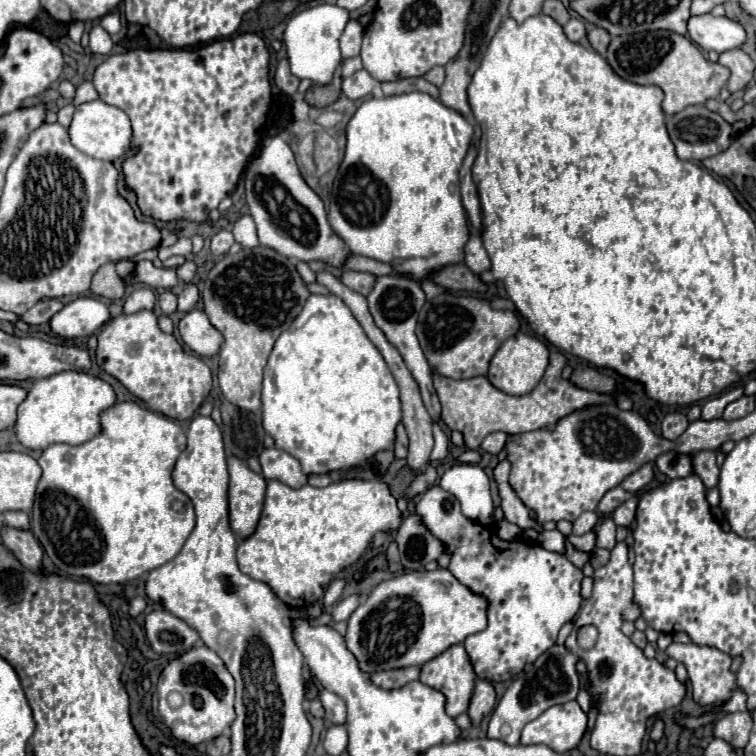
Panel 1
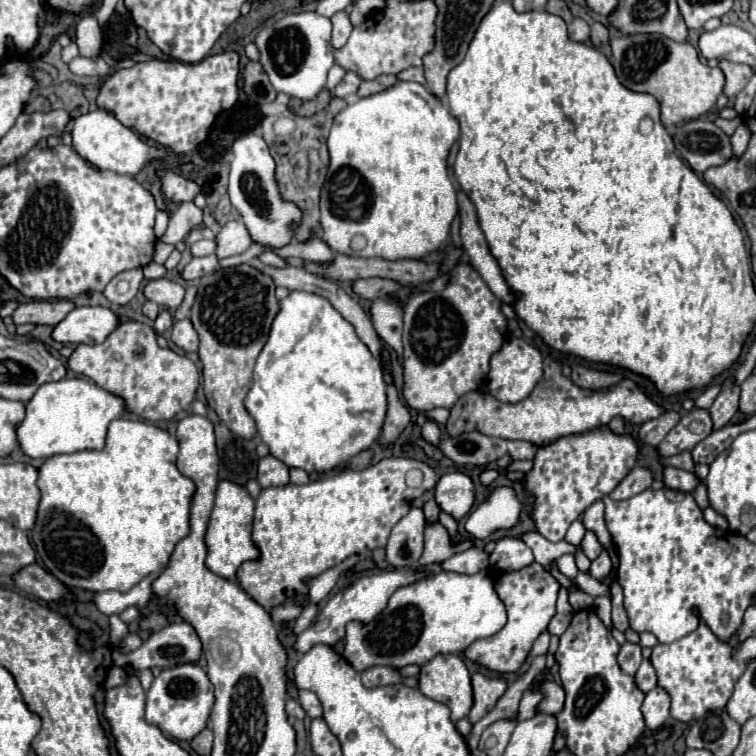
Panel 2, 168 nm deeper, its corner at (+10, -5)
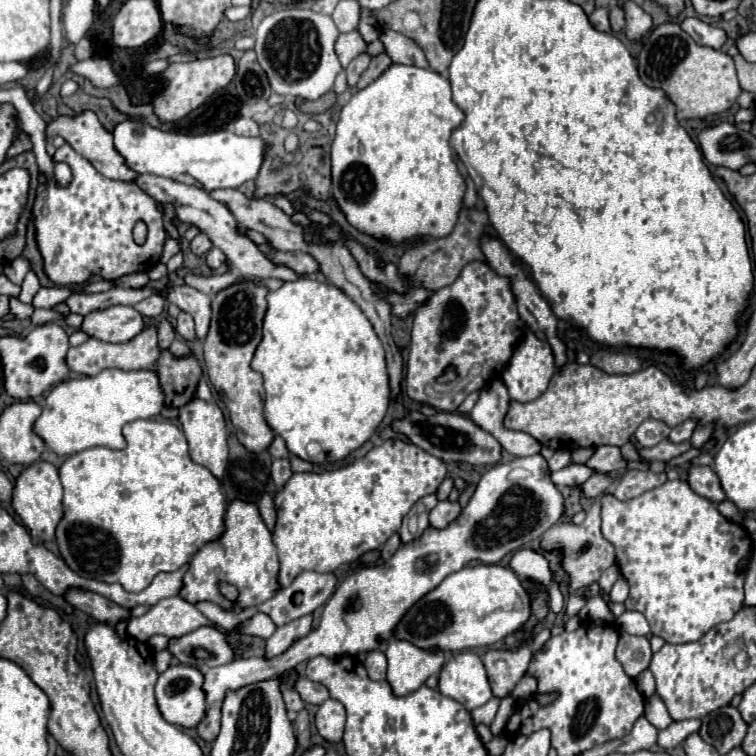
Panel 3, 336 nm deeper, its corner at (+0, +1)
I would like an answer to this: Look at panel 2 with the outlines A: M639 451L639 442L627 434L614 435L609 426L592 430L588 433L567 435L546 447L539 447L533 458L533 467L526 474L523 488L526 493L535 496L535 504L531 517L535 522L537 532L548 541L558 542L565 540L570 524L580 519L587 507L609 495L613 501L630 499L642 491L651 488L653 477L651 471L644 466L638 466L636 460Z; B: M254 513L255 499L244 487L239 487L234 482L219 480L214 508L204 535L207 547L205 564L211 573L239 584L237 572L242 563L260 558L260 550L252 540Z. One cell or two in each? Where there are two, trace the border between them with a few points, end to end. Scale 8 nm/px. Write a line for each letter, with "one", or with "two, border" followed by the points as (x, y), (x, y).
A: two, border (637, 464), (619, 481), (609, 494)
B: one

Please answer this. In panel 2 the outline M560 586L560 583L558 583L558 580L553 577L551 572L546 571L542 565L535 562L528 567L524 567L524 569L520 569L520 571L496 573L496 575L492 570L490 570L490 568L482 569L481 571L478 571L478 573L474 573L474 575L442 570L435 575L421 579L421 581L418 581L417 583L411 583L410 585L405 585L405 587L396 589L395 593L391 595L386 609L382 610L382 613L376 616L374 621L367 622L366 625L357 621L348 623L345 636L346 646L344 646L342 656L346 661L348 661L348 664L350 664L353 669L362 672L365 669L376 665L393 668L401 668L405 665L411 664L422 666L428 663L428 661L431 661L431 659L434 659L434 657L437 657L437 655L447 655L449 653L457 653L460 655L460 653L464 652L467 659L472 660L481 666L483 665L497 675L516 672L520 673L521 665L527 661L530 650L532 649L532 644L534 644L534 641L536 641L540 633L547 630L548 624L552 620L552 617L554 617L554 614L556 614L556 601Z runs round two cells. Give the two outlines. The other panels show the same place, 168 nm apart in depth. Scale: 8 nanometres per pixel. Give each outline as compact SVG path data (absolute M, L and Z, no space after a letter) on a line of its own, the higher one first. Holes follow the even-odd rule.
M535 562L520 571L496 573L495 588L505 605L507 623L495 635L474 641L465 649L466 658L483 665L497 675L520 673L521 665L527 661L532 644L540 633L547 630L548 624L556 614L560 586L551 572Z
M490 568L482 569L481 571L478 571L478 573L474 573L474 575L466 575L442 570L435 575L431 575L428 578L421 579L421 581L418 581L417 583L411 583L410 585L405 585L405 587L396 589L395 593L391 595L386 609L382 610L382 613L376 616L374 621L367 622L366 625L357 621L348 623L345 636L346 646L344 646L344 652L342 653L342 656L344 657L344 659L346 659L346 661L348 661L348 664L350 664L351 667L353 667L353 669L356 669L356 671L358 672L362 672L365 669L376 665L388 666L393 668L401 668L405 665L411 664L422 666L428 663L428 661L431 661L431 659L434 659L434 657L437 657L437 655L447 655L449 653L457 653L460 655L460 653L465 652L465 649L468 649L468 647L470 647L470 645L472 645L474 641L479 641L480 639L491 637L491 635L495 635L495 633L498 633L498 631L502 630L506 623L507 611L505 609L504 603L502 602L502 599L498 597L498 593L496 592L495 574L492 570L490 570Z

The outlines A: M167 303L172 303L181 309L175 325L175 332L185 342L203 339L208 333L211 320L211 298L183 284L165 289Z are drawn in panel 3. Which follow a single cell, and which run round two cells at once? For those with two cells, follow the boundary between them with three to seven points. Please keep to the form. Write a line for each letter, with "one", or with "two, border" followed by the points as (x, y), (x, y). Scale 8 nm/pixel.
A: two, border (181, 312), (187, 312), (192, 317), (197, 338)

